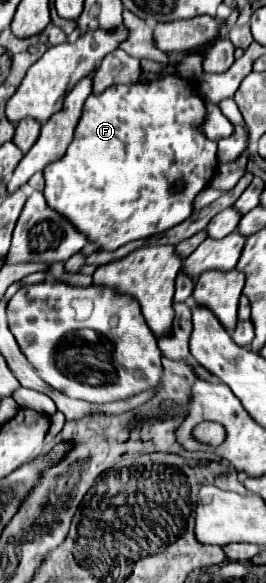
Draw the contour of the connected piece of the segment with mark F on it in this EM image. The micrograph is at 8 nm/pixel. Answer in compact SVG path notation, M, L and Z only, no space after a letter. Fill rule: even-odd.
M177 74L151 82L115 84L99 96L91 94L85 100L83 116L65 158L45 170L43 194L47 204L59 214L65 214L65 218L87 234L91 242L99 244L103 252L117 250L131 240L159 234L183 222L183 218L193 214L195 196L211 182L217 170L217 142L201 132L205 114L205 100L197 88ZM175 180L185 180L185 190L179 194L171 192Z

